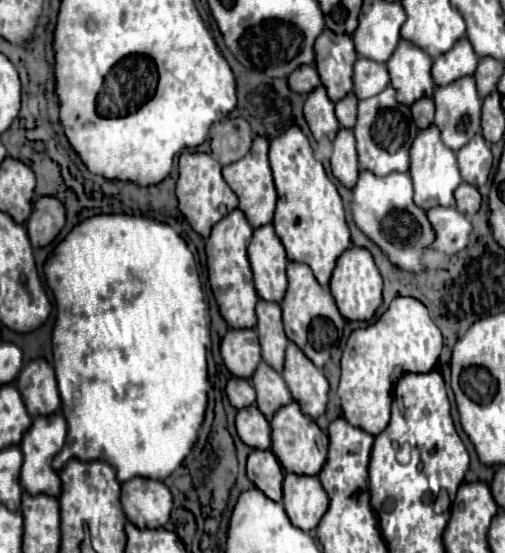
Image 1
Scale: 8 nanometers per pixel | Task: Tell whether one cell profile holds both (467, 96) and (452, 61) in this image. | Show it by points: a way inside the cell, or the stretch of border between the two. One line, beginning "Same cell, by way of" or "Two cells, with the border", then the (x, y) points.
Two cells, with the border (436, 87), (447, 86), (447, 84), (455, 82), (455, 80), (458, 80), (459, 78), (464, 78), (465, 76), (473, 75)

